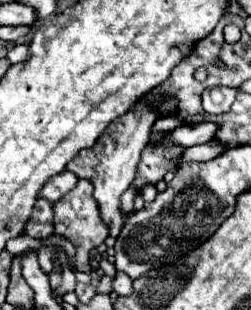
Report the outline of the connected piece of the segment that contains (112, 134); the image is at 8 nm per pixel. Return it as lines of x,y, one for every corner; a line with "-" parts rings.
135,104
129,112
125,112
123,116
119,116
117,120
113,120
105,132
97,138
97,142
91,148
81,150
75,160
71,160
67,164
67,168
77,176
77,178
87,178
93,186
93,198
97,200
99,212
103,222
109,226
109,236
117,238
121,228
123,228
123,210
121,210
121,194
133,184
135,174
137,174
137,166
141,160
141,150
149,144
149,134
151,134
151,126
159,116
153,114
153,108
149,106
141,106

